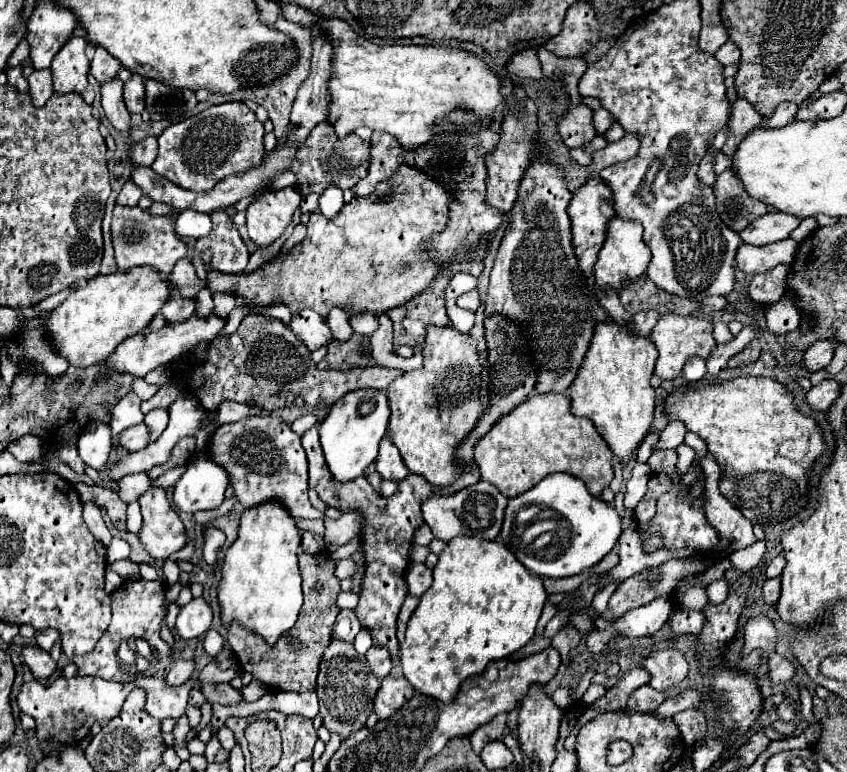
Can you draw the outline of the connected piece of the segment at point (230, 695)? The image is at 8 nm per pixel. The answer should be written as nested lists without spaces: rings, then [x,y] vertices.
[[[202,684],[202,692],[208,698],[208,702],[216,702],[224,706],[232,706],[244,700],[242,692],[232,688],[230,684]]]

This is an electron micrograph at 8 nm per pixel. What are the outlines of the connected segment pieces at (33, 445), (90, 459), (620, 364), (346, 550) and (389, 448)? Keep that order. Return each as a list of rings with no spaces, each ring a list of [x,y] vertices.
[[[24,436],[24,438],[18,438],[16,442],[12,442],[12,446],[8,446],[8,452],[20,462],[34,462],[34,460],[42,458],[44,444],[36,436]]]
[[[90,424],[88,430],[82,432],[78,440],[78,454],[84,460],[86,466],[92,466],[94,470],[102,470],[108,462],[108,454],[112,450],[110,442],[110,426],[106,424]]]
[[[614,320],[600,322],[586,352],[580,374],[568,388],[572,400],[572,414],[590,418],[600,436],[610,446],[616,462],[628,464],[642,438],[648,434],[654,420],[656,392],[650,384],[658,352],[648,338],[632,336],[628,328],[618,326]]]
[[[359,537],[353,538],[348,543],[338,547],[337,549],[328,550],[328,554],[330,554],[330,558],[333,560],[339,561],[343,558],[349,558],[356,552],[361,551],[361,541]]]
[[[384,436],[382,442],[380,442],[380,454],[376,458],[376,470],[380,472],[382,478],[394,480],[394,482],[404,480],[408,476],[408,472],[410,472],[404,466],[400,452],[396,450],[396,446],[390,442],[388,436]]]

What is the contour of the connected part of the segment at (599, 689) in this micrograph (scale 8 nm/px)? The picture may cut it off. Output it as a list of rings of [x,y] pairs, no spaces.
[[[590,684],[590,688],[586,690],[586,694],[582,696],[582,704],[590,706],[596,698],[602,698],[606,694],[606,688],[602,684]]]

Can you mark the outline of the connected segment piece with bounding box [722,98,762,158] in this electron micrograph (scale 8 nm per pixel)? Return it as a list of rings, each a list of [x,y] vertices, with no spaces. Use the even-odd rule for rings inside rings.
[[[736,100],[732,104],[732,114],[730,114],[730,130],[728,130],[728,142],[724,144],[722,152],[732,158],[732,154],[736,152],[738,144],[754,130],[762,124],[762,116],[754,110],[752,104],[748,104],[746,100]]]

